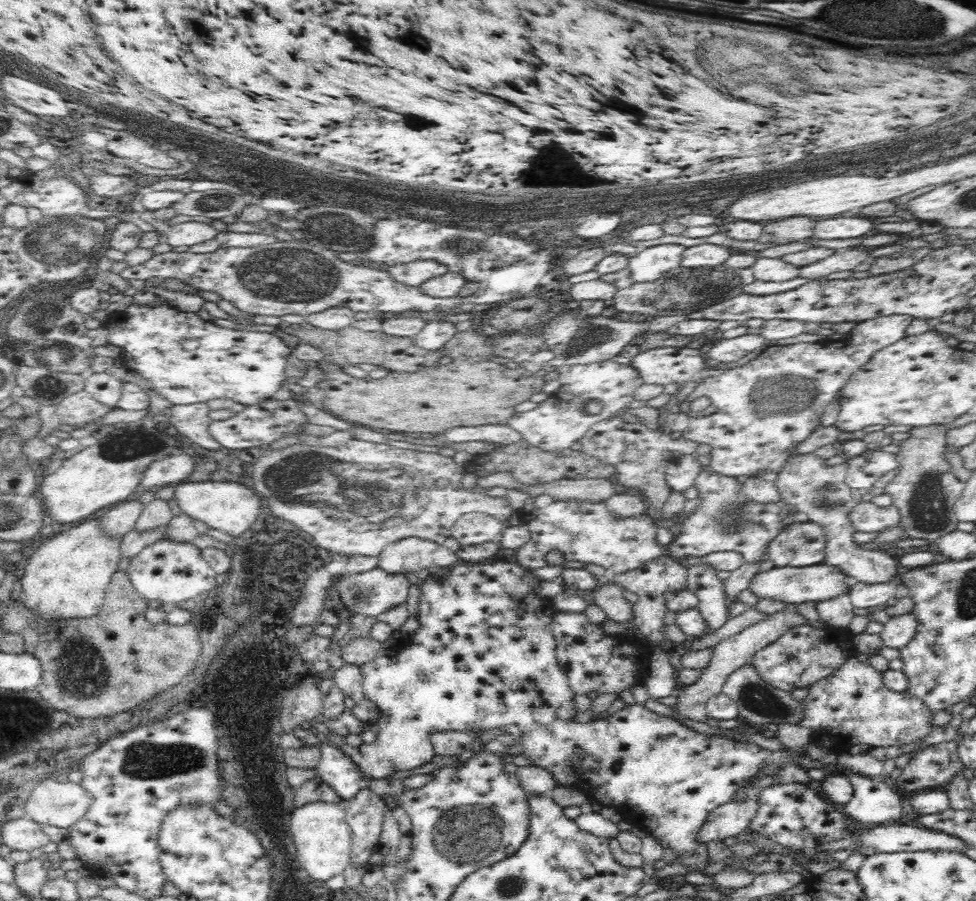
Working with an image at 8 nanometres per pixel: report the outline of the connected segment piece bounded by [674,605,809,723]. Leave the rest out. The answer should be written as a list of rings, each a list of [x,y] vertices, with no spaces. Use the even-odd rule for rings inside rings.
[[[788,605],[783,611],[766,615],[763,620],[744,628],[735,635],[722,639],[718,644],[712,647],[712,658],[710,658],[708,666],[703,668],[702,676],[690,686],[679,687],[676,693],[679,704],[677,707],[674,707],[674,709],[683,717],[688,717],[688,719],[692,719],[693,721],[702,723],[710,722],[708,714],[706,713],[706,704],[709,698],[721,692],[728,676],[730,676],[736,668],[740,668],[740,666],[751,662],[751,658],[755,652],[766,648],[766,645],[778,640],[778,637],[788,632],[790,628],[806,624],[809,624],[809,622],[804,616],[794,611],[794,605]]]

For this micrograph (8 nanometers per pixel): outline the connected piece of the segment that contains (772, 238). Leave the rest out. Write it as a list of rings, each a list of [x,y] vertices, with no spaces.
[[[794,216],[766,223],[760,242],[766,244],[785,245],[798,240],[810,239],[814,236],[815,221],[808,216]]]

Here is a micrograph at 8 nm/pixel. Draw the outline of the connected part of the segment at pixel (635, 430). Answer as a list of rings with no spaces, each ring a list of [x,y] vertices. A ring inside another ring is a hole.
[[[615,416],[593,424],[580,438],[580,442],[581,451],[615,468],[612,481],[619,490],[625,487],[634,488],[638,494],[646,498],[646,504],[654,508],[662,508],[663,502],[672,493],[671,488],[665,483],[665,470],[673,459],[672,454],[675,452],[694,454],[699,445],[694,441],[688,442],[683,436],[671,439],[660,430],[650,430],[642,423],[628,423]]]

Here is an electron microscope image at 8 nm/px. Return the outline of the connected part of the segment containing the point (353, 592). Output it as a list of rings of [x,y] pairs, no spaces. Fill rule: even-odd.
[[[378,567],[340,578],[338,595],[352,616],[362,614],[376,617],[406,602],[410,590],[405,573],[388,574]]]

